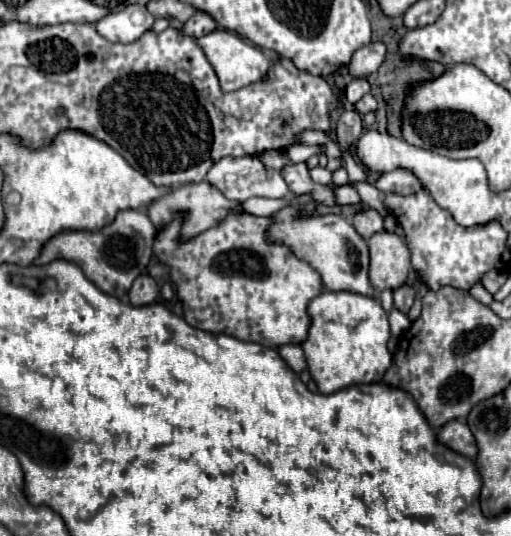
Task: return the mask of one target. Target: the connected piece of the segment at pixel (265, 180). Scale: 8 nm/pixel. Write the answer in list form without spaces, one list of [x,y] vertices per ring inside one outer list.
[[[225,156],[219,162],[213,164],[211,172],[207,172],[207,182],[213,184],[215,188],[219,188],[223,192],[223,196],[227,196],[229,200],[235,202],[245,202],[251,196],[265,196],[265,198],[283,198],[289,194],[287,182],[283,180],[283,176],[277,170],[265,168],[257,156],[243,156],[243,158],[231,158]]]

